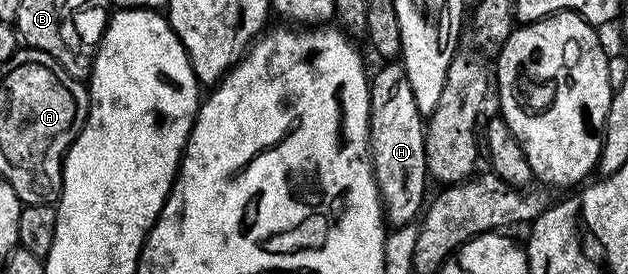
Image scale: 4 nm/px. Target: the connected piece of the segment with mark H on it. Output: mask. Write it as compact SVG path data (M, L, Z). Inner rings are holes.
M398 60L382 64L370 78L370 163L374 165L385 221L391 227L406 226L414 217L415 221L423 213L428 198L426 122L416 104L416 96L412 96L406 69Z

